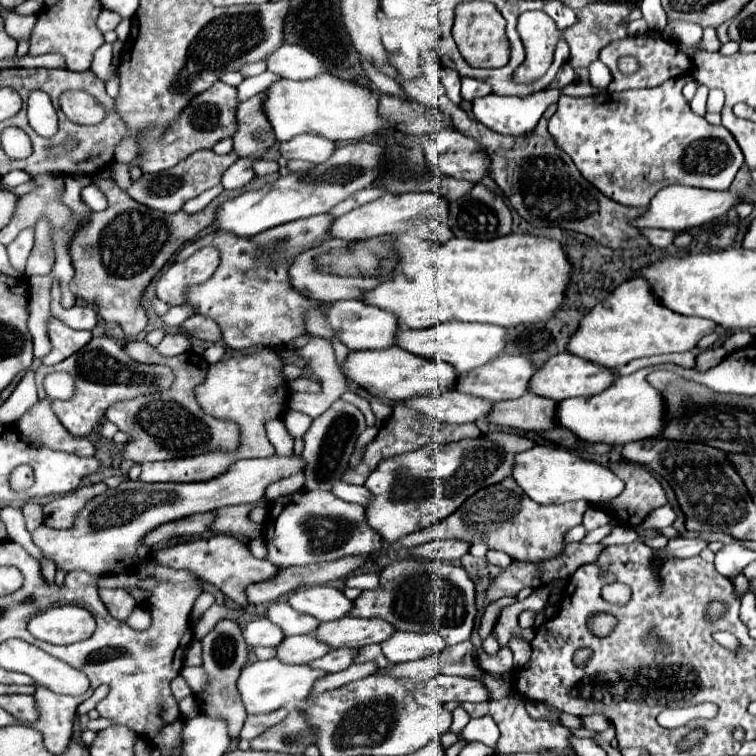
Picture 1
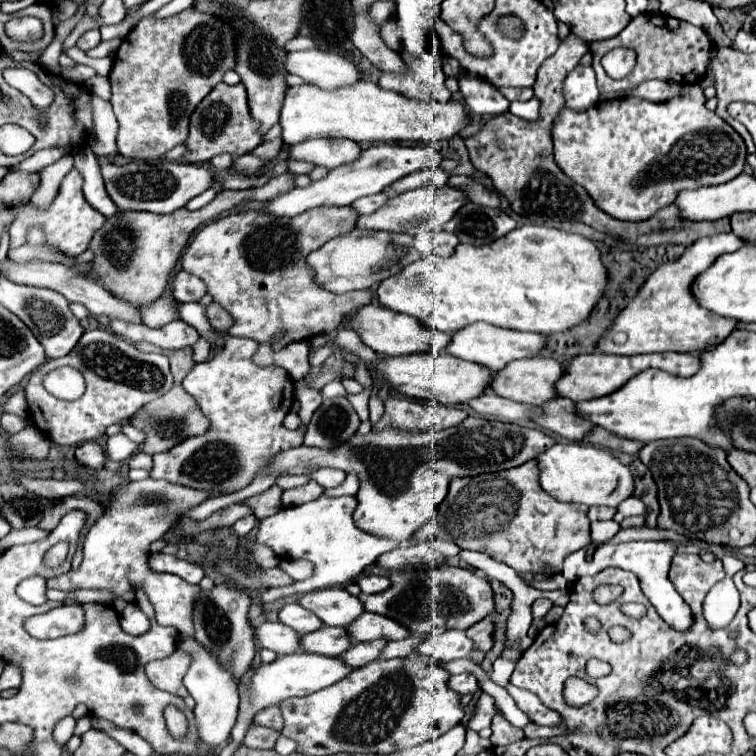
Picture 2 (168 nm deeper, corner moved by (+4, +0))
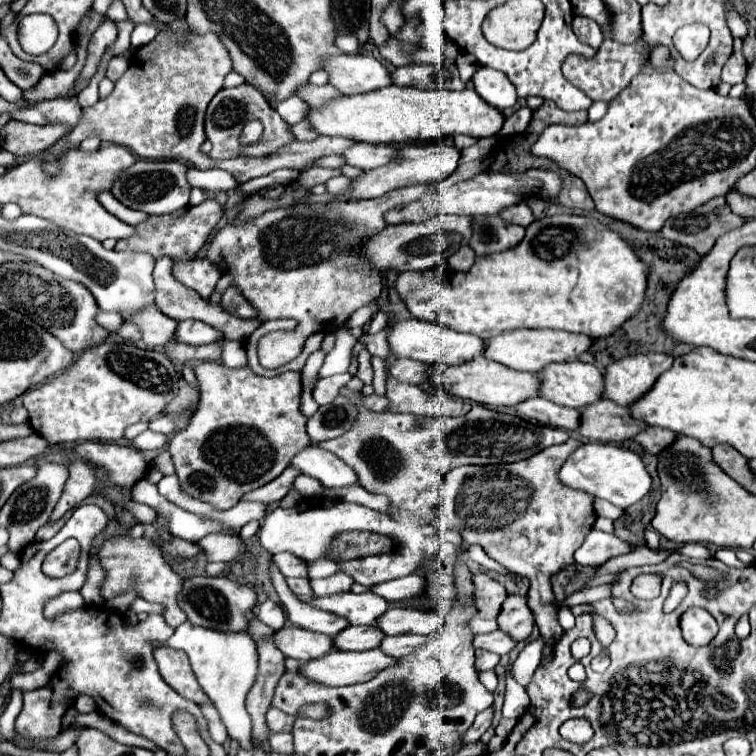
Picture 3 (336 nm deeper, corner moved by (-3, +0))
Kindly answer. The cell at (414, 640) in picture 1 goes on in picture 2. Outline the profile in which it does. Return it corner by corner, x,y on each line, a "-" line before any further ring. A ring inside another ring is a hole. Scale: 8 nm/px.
465,631
433,633
415,647
415,653
429,655
429,657
435,657
441,661
465,657
465,659
471,659
475,663
481,663
485,657
485,653
479,653
473,649
473,643
465,637

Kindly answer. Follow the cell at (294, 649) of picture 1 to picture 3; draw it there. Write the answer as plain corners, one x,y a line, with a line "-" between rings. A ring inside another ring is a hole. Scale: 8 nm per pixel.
376,625
366,627
346,627
334,637
334,647
340,651
368,651
380,647
384,633

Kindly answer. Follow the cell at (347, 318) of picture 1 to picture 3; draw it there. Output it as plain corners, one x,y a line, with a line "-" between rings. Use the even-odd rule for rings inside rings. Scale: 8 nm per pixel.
408,319
408,321
398,321
388,325
390,335
388,335
388,343
390,349
394,353
398,353
398,357
410,357
410,359
418,359
422,363
428,365
462,365
466,361
472,361
480,355
484,355
484,339
468,335
468,333
458,333
450,327
444,327
440,323
430,323
430,321
422,321
422,319

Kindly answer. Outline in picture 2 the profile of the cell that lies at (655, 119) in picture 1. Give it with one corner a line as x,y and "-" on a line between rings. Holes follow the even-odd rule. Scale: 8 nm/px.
685,85
681,97
653,103
641,97
599,101
585,111
563,107
553,121
553,155
557,165
591,193
595,205
619,219
649,219
661,207
671,205
679,189
699,189
735,179
745,165
745,143
733,127
707,111
701,85

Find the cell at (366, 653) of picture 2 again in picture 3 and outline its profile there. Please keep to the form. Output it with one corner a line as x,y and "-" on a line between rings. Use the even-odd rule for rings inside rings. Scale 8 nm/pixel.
396,635
396,637
384,637
380,649
386,653
386,655
392,655
392,657
404,657
408,653
412,653
414,649
418,649
420,645
424,645
428,641
428,637
422,637
422,635

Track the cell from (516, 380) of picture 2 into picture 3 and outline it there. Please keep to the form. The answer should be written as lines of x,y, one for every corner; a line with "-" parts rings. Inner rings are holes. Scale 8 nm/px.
572,361
566,365
546,365
542,369
542,397
574,407
584,409
604,395
604,373
582,361

